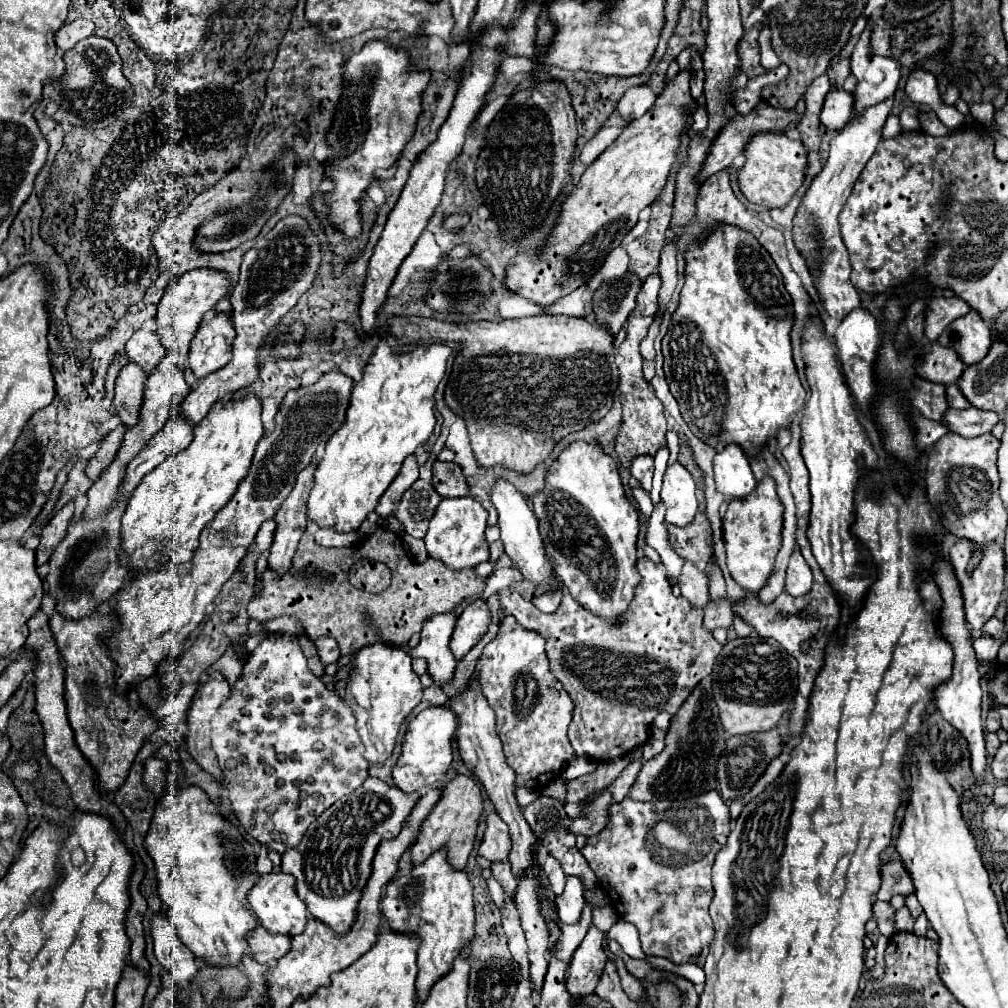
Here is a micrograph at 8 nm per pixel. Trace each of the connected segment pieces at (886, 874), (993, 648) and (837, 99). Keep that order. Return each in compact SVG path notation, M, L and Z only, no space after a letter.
M889 862L881 868L881 888L877 892L880 901L889 902L895 894L911 894L913 880L905 870L903 862Z
M979 636L979 638L975 638L973 648L975 648L975 654L979 656L979 660L981 662L987 662L987 660L997 660L999 646L1001 644L1003 644L1003 640L999 640L999 638Z
M831 90L825 98L825 106L821 112L821 124L829 130L843 128L851 118L853 96L845 90Z

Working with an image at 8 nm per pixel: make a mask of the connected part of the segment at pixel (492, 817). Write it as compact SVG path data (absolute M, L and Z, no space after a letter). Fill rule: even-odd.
M489 814L487 830L479 846L479 856L487 858L489 862L505 862L509 858L509 848L509 828L505 828L505 822L497 814Z

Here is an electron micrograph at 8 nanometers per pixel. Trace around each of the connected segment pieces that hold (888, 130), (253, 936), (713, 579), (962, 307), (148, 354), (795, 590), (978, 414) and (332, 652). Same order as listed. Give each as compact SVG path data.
M889 116L887 122L885 122L885 126L883 126L883 130L881 130L881 136L883 136L883 140L889 140L889 138L893 138L897 134L901 134L899 118L897 116Z
M257 926L249 934L249 948L259 964L275 964L281 956L285 956L291 948L291 938L289 936L279 936L279 934L269 934L265 928Z
M711 562L709 566L709 596L711 596L711 602L725 598L725 580L723 580L721 568L715 562Z
M937 296L931 298L927 302L927 320L925 320L925 336L935 342L939 338L939 334L957 318L965 316L965 312L971 312L971 306L953 296L953 298L945 298L945 296Z
M137 330L127 346L127 356L131 362L137 362L145 368L145 372L153 372L153 368L165 358L165 348L161 344L161 336L157 336L155 330Z
M795 548L795 552L791 554L789 560L789 568L787 568L787 580L785 580L785 590L791 596L803 596L809 592L813 584L813 574L811 568L805 564L799 548Z
M949 408L945 412L945 420L943 420L951 432L961 434L965 438L973 438L973 436L981 436L985 432L991 432L991 428L999 422L999 416L995 412L983 412L979 408L965 408L965 410L953 410Z
M321 638L321 640L315 640L315 646L317 646L317 652L319 652L319 660L323 666L327 664L333 664L339 660L339 648L337 648L337 642L333 638Z

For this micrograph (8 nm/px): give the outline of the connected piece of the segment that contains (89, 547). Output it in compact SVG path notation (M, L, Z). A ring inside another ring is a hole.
M115 504L111 512L107 512L99 522L71 522L65 540L55 548L49 564L51 570L45 578L47 592L55 598L55 608L67 618L83 618L87 616L101 600L105 602L111 594L115 594L127 576L127 568L123 568L117 560L119 550L119 528L121 516L127 504Z

